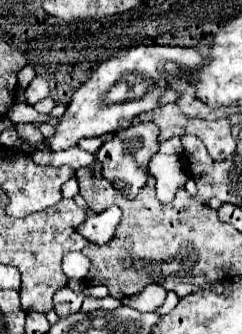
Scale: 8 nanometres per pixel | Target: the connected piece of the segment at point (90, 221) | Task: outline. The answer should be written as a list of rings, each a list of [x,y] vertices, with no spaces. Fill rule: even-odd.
[[[109,207],[103,213],[91,213],[77,227],[77,231],[87,241],[91,241],[95,245],[101,245],[101,243],[107,243],[115,235],[115,229],[119,225],[119,219],[121,219],[121,211],[117,207]]]

